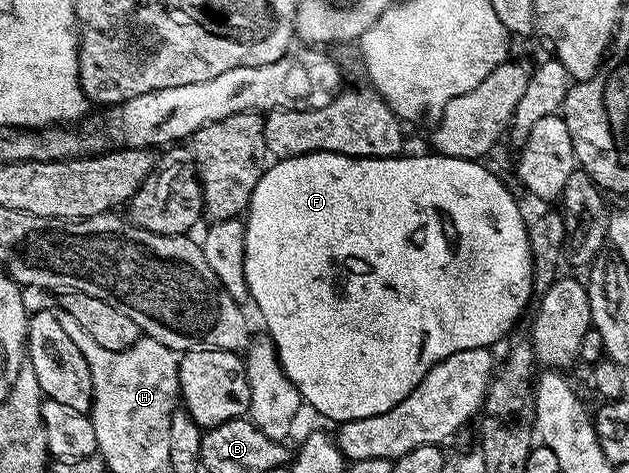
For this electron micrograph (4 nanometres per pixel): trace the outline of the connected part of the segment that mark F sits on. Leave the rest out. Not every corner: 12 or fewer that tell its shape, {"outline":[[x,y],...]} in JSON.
{"outline":[[273,161],[250,302],[329,423],[534,298],[485,163]]}

